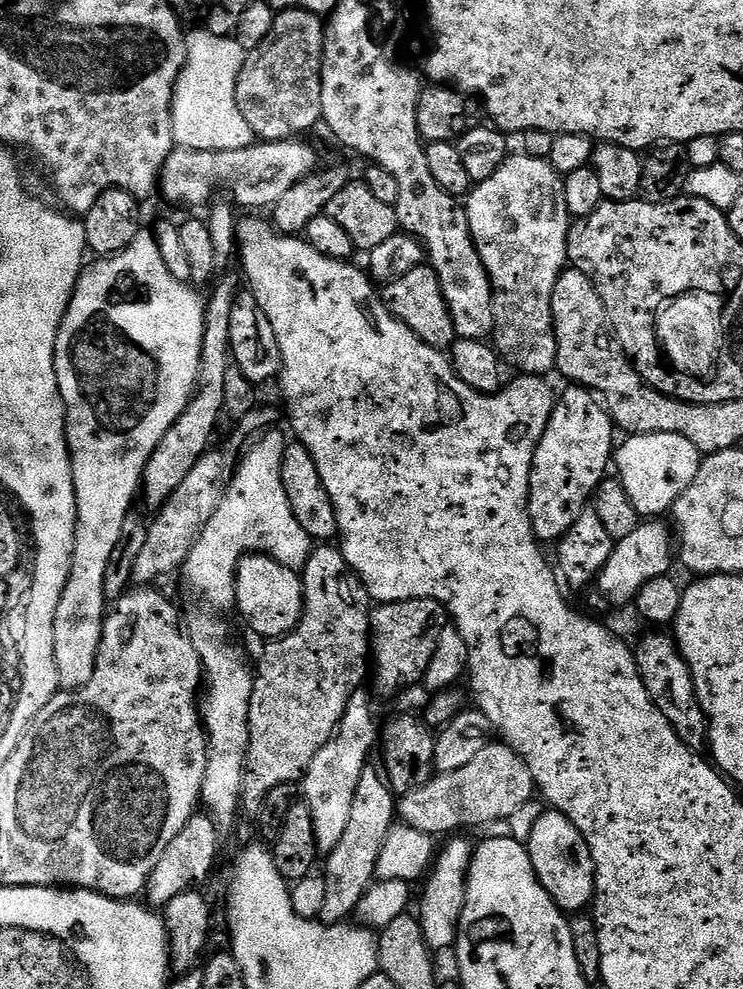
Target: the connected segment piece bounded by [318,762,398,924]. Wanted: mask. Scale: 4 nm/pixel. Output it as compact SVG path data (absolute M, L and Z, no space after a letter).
M370 762L362 770L362 778L358 778L358 790L354 790L354 806L350 810L350 823L342 833L342 842L327 853L322 869L326 882L326 902L322 906L322 914L318 918L321 924L339 924L347 921L355 913L376 880L378 854L382 854L382 846L398 820L398 796L394 791L387 771L376 762Z

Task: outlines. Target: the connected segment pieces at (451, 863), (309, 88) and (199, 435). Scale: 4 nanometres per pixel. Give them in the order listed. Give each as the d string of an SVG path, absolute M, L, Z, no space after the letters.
M452 838L447 841L448 845L439 849L438 855L435 857L434 865L432 866L430 873L427 875L426 881L428 882L424 886L424 897L420 900L420 912L418 911L418 919L422 930L424 931L424 937L428 943L429 948L433 953L440 954L447 950L455 949L456 935L458 934L458 926L460 925L460 919L462 918L462 906L466 902L466 886L468 885L468 871L470 870L470 862L472 861L472 854L474 851L473 841L468 840L456 840L460 838Z
M285 8L272 18L270 34L244 57L236 101L257 141L295 140L322 120L324 24L315 12Z
M224 275L211 285L212 293L206 296L204 304L202 358L196 393L190 398L186 410L182 410L178 422L174 422L174 426L170 426L162 442L158 442L154 454L150 454L150 462L146 462L142 481L142 500L144 496L144 504L152 508L151 510L166 506L166 502L170 502L170 494L174 494L174 490L178 490L178 486L186 482L186 474L190 474L190 470L194 470L194 462L198 462L198 458L202 458L205 452L209 451L213 443L211 442L212 435L215 434L220 420L222 421L226 396L226 370L233 367L230 346L230 310L234 310L234 302L242 288L239 275L236 275L237 277L222 276Z

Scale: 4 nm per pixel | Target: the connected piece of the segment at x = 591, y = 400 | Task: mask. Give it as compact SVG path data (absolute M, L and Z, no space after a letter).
M568 386L564 393L562 391L559 393L556 408L546 426L544 436L536 447L530 470L528 513L537 540L559 542L568 533L570 526L574 526L574 522L578 522L578 518L582 518L582 514L589 511L590 501L596 495L596 487L606 479L607 472L604 471L607 470L608 464L610 468L613 463L616 436L618 437L618 432L612 423L612 415L598 399L596 393L579 386Z

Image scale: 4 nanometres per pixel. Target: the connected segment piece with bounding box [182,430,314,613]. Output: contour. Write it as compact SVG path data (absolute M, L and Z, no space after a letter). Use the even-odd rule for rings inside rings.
M276 431L265 432L243 453L240 465L236 467L236 475L228 483L222 502L218 502L218 510L214 510L214 518L206 522L198 542L194 542L194 550L190 550L188 561L182 569L182 577L184 576L185 582L192 587L193 594L200 596L201 602L216 612L231 613L235 609L236 567L240 565L242 557L249 554L269 556L282 562L282 566L302 570L314 547L314 542L306 534L306 530L298 526L298 518L294 518L294 510L290 510L290 502L282 486L282 458L286 439L284 440L282 433Z

